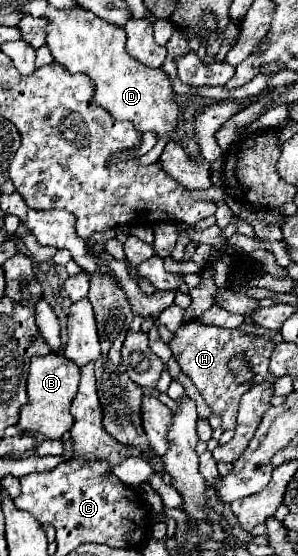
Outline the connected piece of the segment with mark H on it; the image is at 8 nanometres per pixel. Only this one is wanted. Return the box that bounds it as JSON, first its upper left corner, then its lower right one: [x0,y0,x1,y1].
[170,320,276,444]

